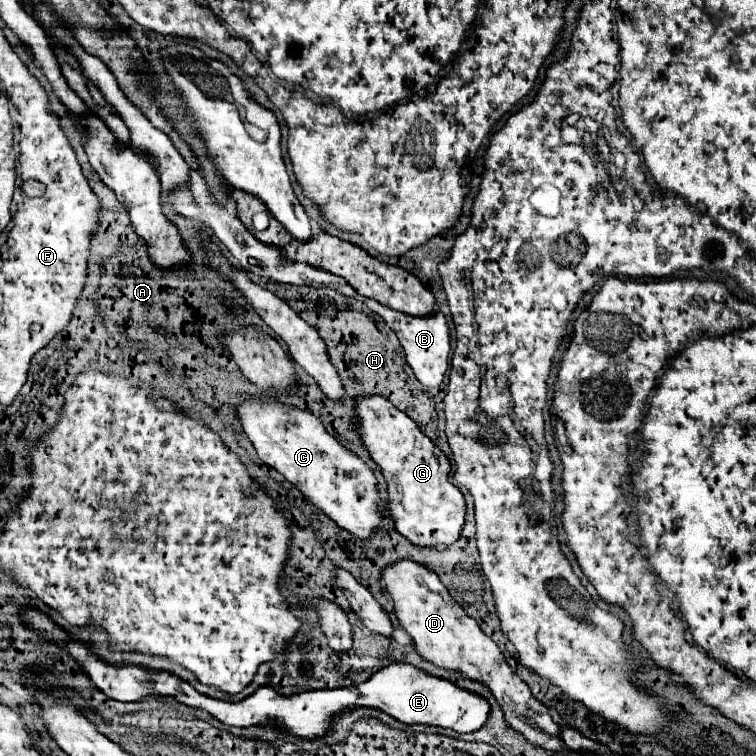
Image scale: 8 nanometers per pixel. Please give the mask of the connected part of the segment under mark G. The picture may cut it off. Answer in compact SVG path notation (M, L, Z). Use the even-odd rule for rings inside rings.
M380 395L360 397L356 413L360 421L356 433L368 447L374 463L382 467L382 475L388 483L390 515L396 521L396 531L418 547L436 547L440 551L458 541L464 527L466 503L460 489L448 481L448 457L406 413L398 411Z

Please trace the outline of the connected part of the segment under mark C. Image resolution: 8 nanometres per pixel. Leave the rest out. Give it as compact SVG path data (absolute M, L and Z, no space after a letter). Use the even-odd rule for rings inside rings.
M276 399L270 403L244 401L244 405L238 407L238 417L258 457L266 465L274 467L284 479L296 485L318 509L334 519L338 527L362 541L372 537L382 521L376 477L360 457L326 433L322 423L310 411L282 405Z

